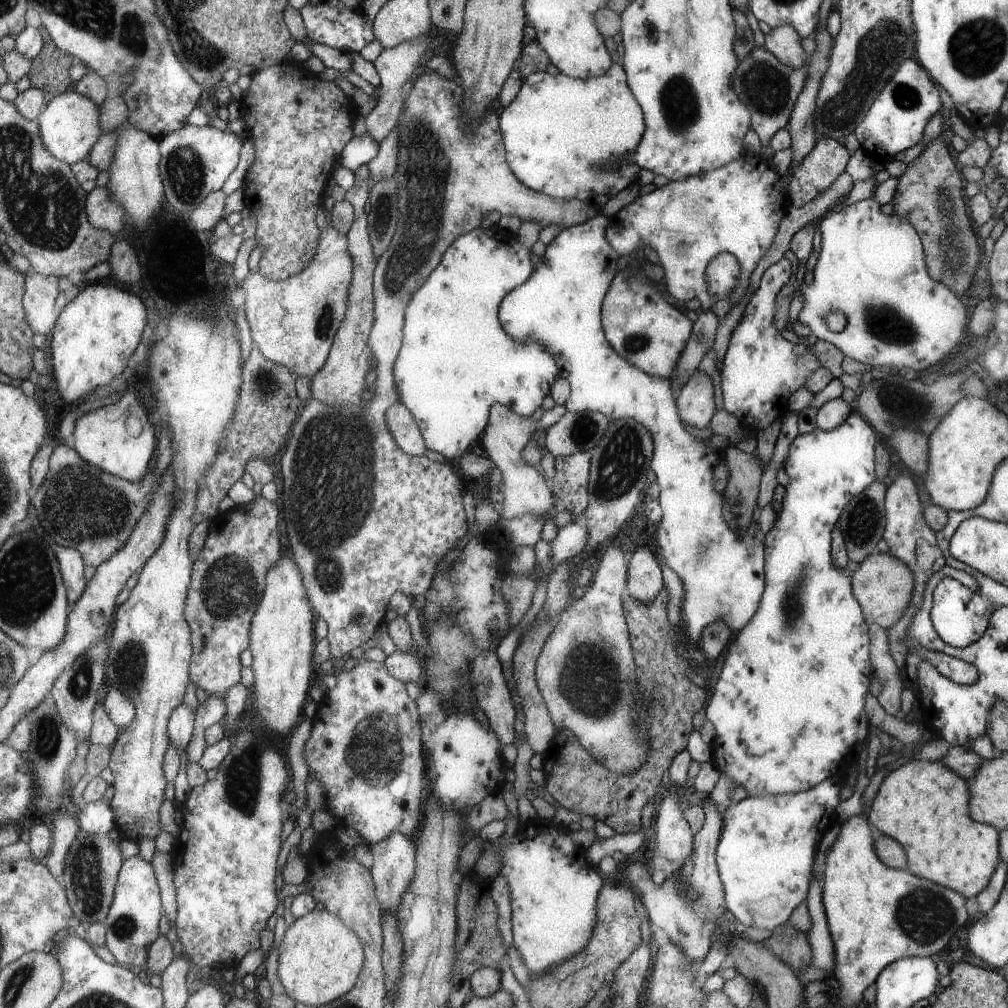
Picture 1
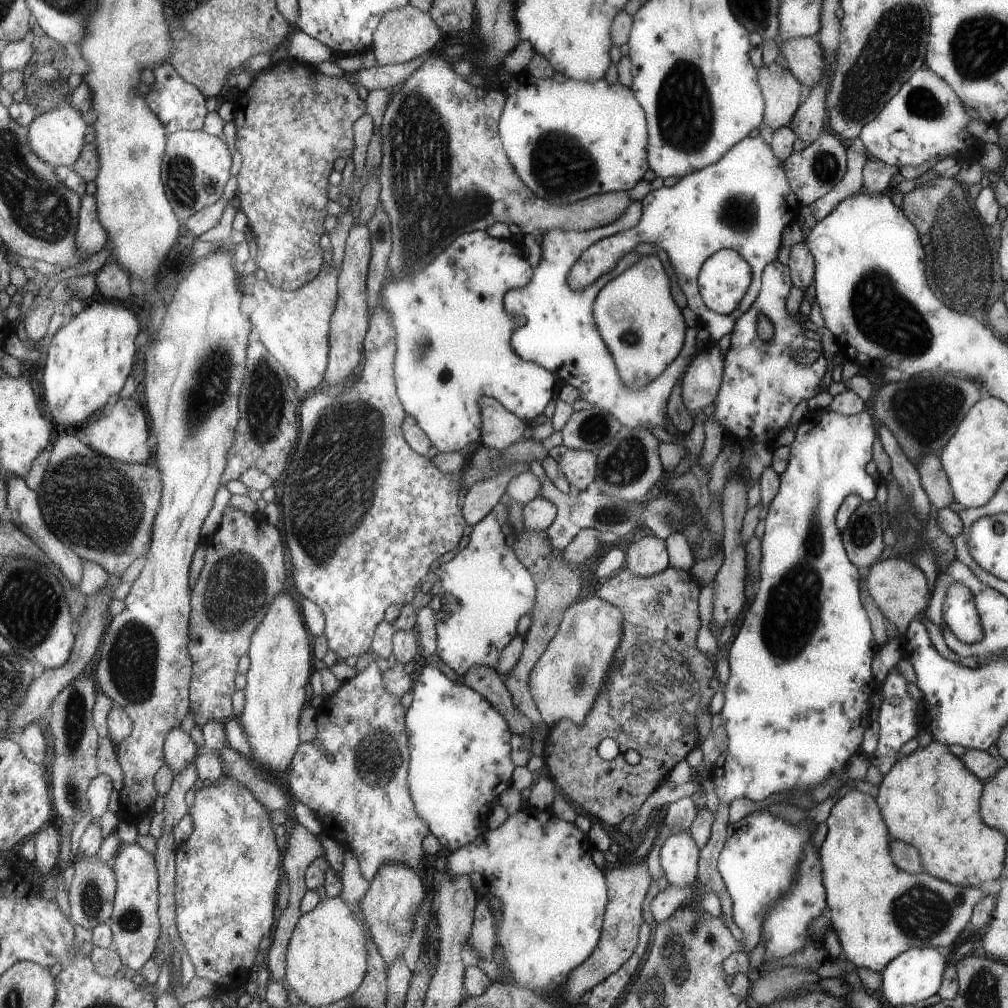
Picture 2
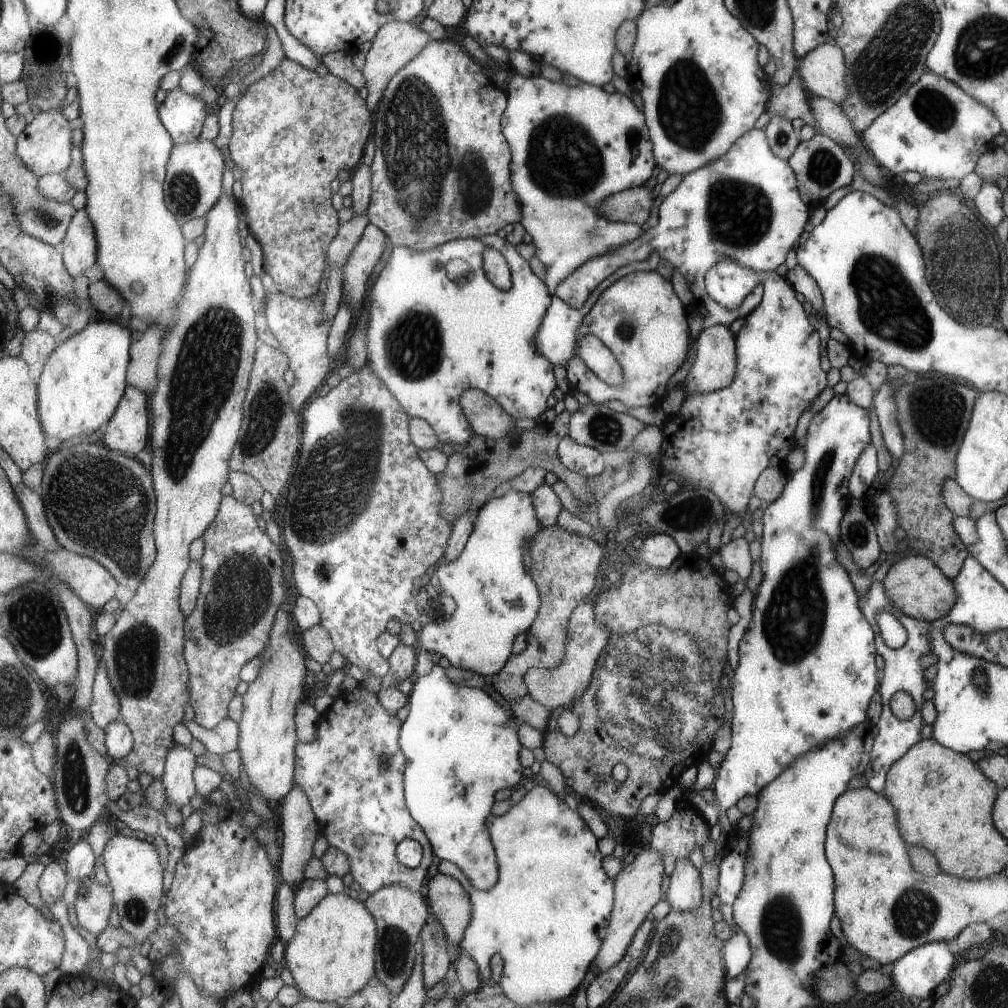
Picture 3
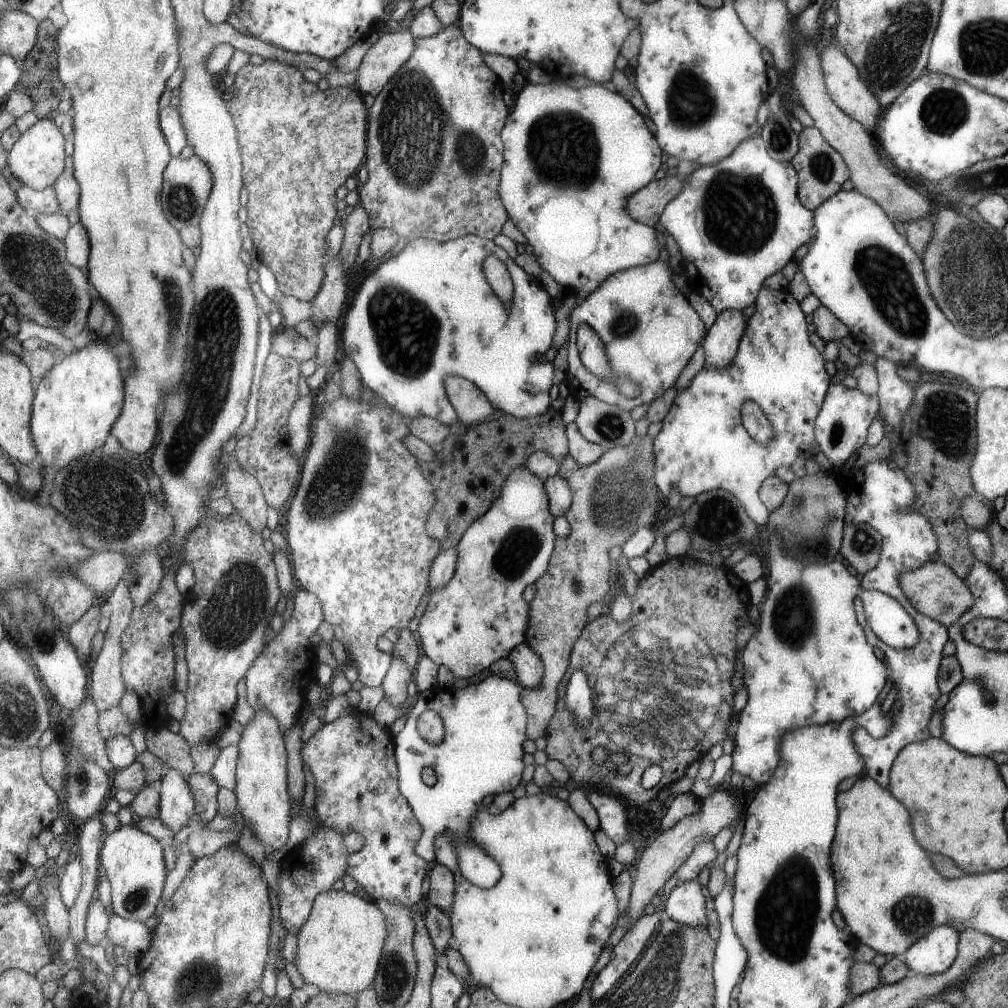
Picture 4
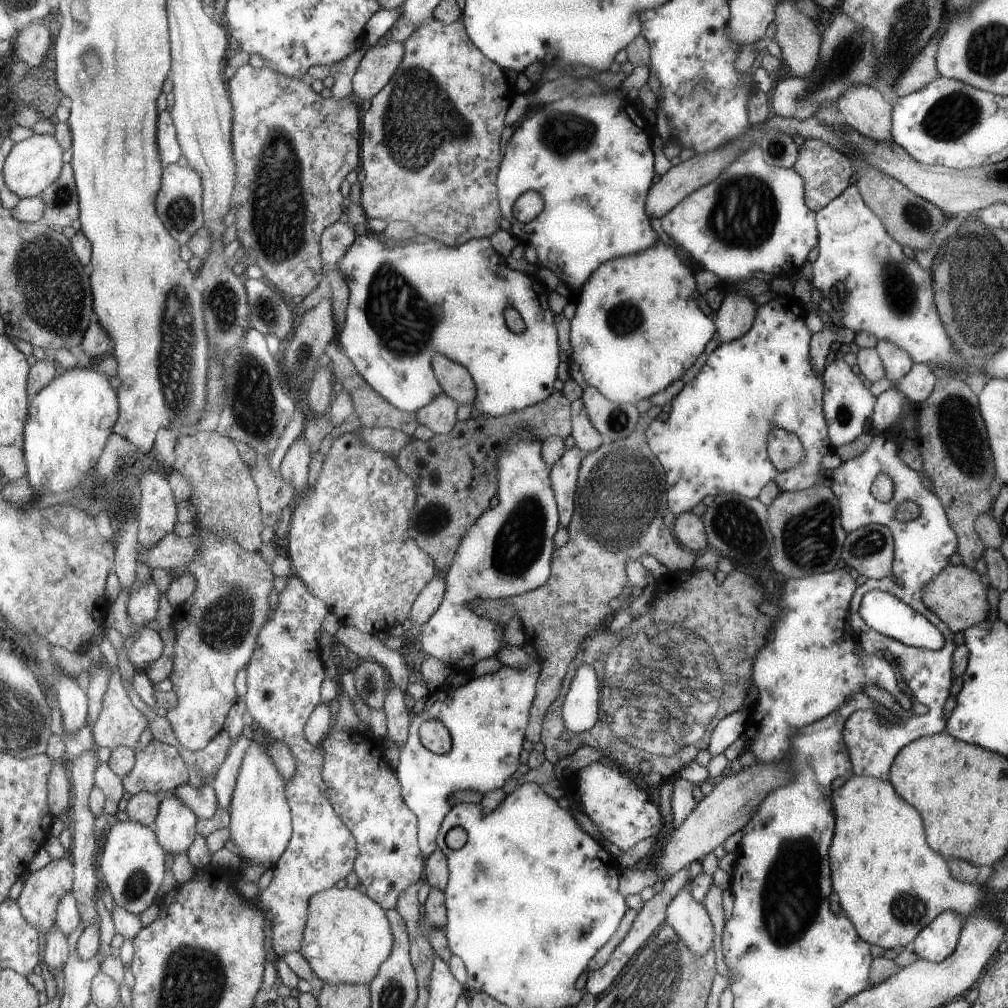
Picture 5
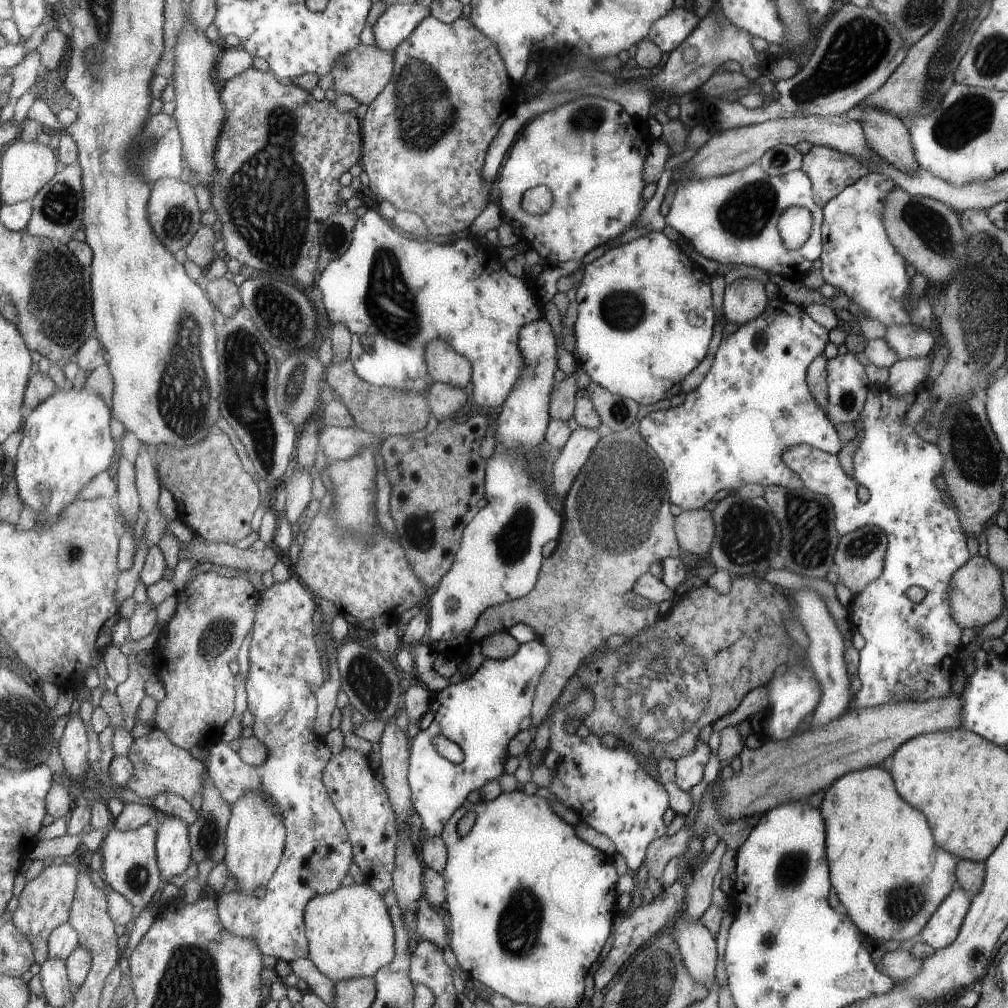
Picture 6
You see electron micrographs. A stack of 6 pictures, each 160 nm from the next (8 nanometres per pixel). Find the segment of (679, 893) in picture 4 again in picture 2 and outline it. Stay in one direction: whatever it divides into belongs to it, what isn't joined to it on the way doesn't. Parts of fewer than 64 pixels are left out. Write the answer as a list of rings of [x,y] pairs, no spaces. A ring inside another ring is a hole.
[[[688,831],[670,833],[659,848],[658,857],[669,885],[686,887],[695,882],[699,848]]]

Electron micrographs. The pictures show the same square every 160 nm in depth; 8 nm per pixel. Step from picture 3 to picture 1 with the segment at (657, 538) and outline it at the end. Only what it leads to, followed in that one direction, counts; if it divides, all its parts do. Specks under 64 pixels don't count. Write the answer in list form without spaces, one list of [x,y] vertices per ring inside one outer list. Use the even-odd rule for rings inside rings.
[[[639,546],[630,550],[631,558],[627,569],[627,594],[641,604],[650,603],[661,590],[661,570],[655,556]]]

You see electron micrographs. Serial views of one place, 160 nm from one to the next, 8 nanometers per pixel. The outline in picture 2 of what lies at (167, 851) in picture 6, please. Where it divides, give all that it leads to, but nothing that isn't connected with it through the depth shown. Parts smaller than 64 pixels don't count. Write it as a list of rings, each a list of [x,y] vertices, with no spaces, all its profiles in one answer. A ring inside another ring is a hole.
[[[175,727],[175,730],[170,730],[166,734],[162,751],[165,764],[170,767],[175,776],[194,762],[197,747],[189,734],[179,730],[179,727]]]

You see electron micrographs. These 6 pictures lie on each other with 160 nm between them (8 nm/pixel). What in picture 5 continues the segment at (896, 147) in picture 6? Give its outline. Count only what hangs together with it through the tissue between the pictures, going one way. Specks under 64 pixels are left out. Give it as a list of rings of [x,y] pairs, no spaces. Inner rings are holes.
[[[851,84],[834,104],[848,127],[869,139],[892,142],[893,108],[869,84]]]

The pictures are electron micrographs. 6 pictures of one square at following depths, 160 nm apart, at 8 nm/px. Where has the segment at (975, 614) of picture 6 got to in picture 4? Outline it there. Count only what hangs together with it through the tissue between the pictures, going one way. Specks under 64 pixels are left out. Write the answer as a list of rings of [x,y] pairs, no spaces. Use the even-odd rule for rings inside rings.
[[[931,560],[918,569],[903,573],[898,582],[907,600],[922,614],[937,621],[945,628],[953,625],[966,610],[971,608],[974,599],[963,579],[939,560]]]

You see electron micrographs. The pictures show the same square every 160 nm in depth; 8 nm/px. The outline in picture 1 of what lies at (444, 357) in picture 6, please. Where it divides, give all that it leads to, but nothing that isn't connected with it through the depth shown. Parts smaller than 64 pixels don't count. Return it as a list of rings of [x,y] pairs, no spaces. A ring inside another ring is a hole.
[[[502,404],[490,406],[490,412],[486,428],[482,430],[479,440],[487,452],[489,460],[502,474],[503,502],[501,516],[514,516],[533,513],[536,517],[547,518],[547,512],[551,509],[551,493],[545,486],[543,476],[537,472],[537,468],[524,463],[521,458],[522,450],[526,442],[530,440],[533,432],[539,428],[548,428],[557,422],[566,411],[564,405],[554,405],[545,411],[539,421],[529,417],[515,414],[510,408]]]

